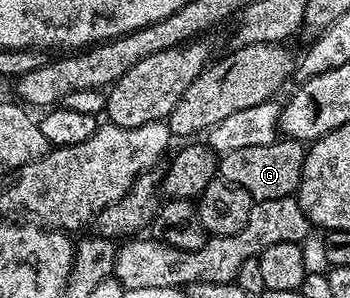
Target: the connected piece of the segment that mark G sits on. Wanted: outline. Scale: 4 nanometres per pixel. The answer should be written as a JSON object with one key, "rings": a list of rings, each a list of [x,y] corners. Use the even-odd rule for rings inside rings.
{"rings":[[[277,138],[271,146],[245,146],[242,150],[229,150],[218,157],[218,179],[237,186],[251,195],[252,201],[272,200],[295,196],[303,177],[303,164],[307,152],[300,141]]]}

